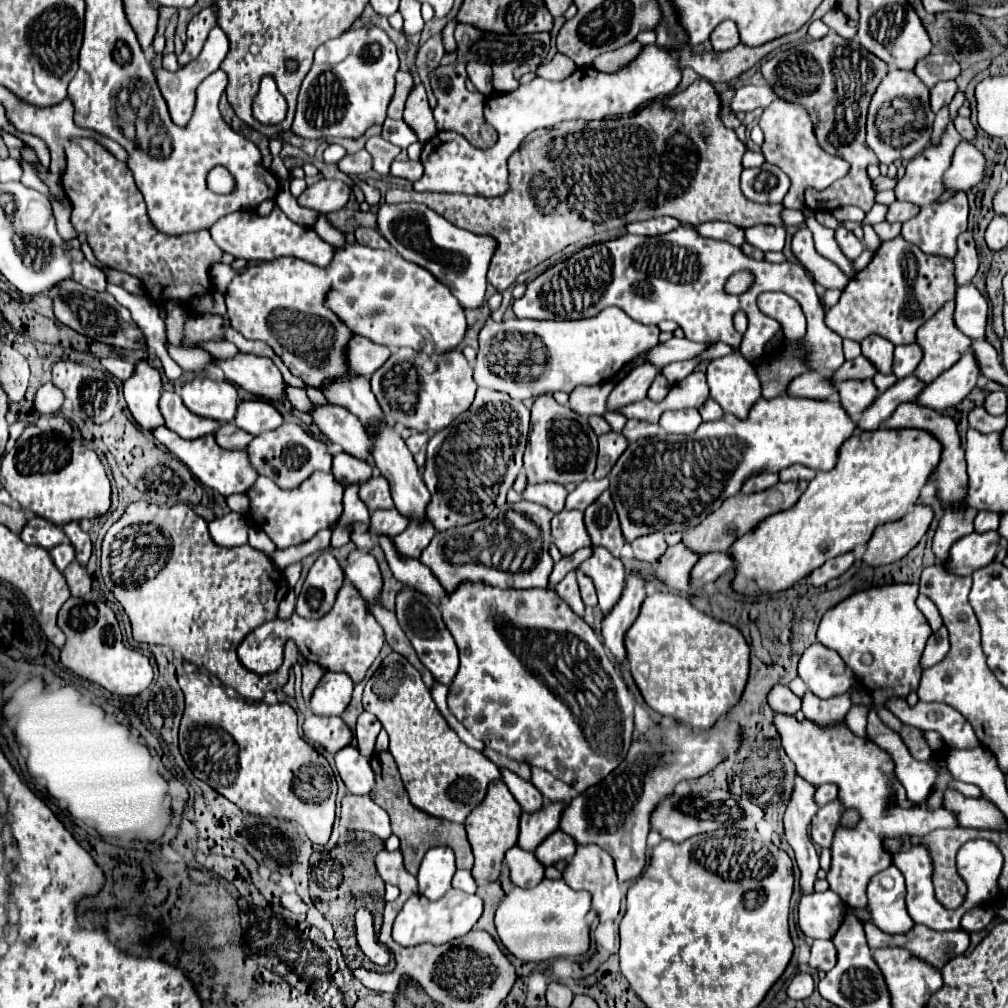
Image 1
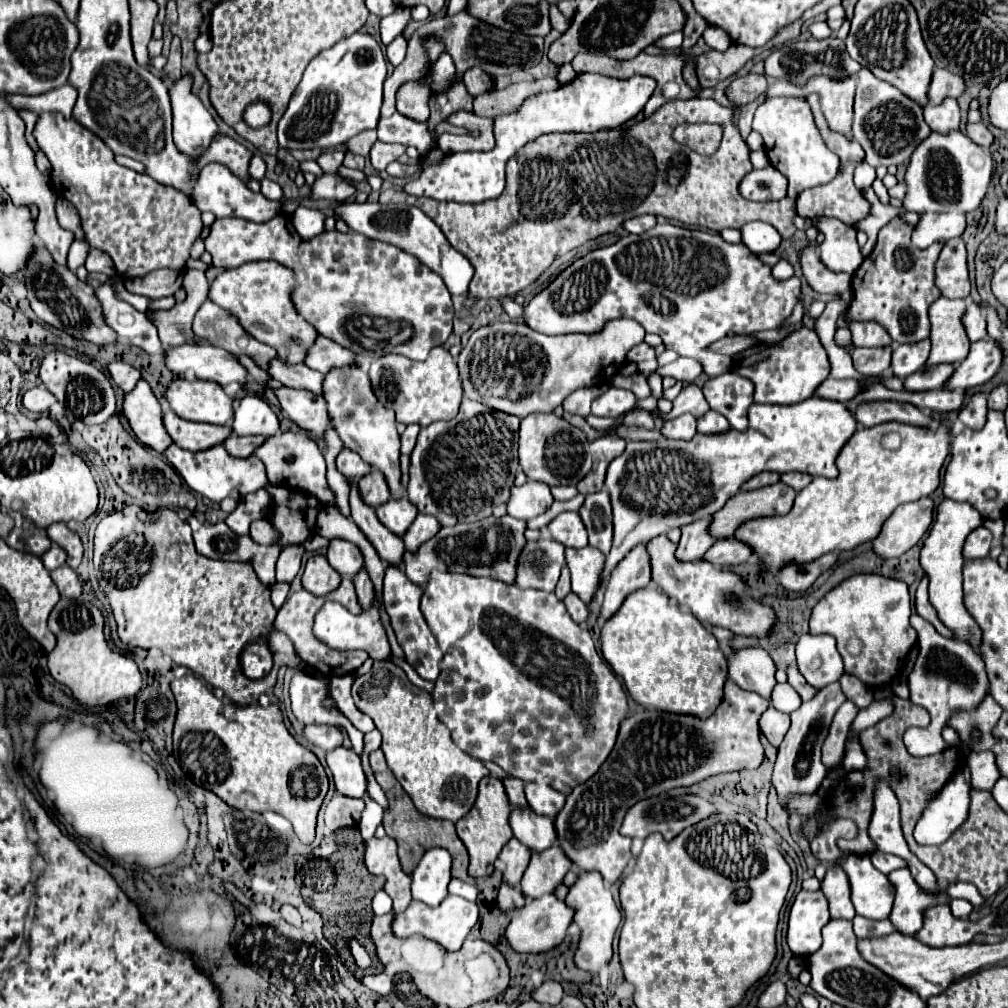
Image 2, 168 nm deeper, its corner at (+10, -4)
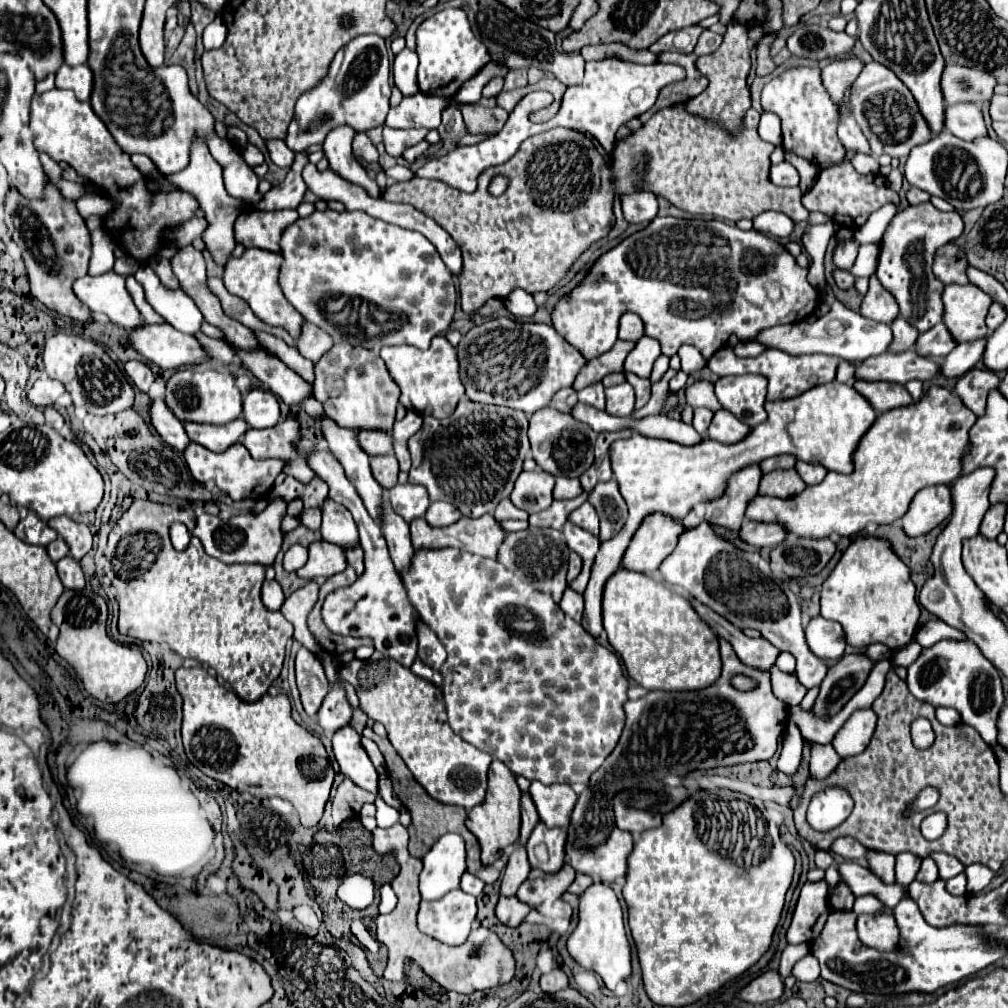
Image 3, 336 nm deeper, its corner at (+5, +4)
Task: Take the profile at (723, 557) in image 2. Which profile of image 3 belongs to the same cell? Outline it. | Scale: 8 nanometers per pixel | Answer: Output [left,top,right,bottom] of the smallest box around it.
[739,521,785,549]

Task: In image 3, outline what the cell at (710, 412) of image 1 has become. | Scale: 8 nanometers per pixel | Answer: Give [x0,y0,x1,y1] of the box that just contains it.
[709,409,749,445]

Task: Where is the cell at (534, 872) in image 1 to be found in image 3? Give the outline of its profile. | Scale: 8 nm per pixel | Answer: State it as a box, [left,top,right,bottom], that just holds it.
[497,897,531,927]

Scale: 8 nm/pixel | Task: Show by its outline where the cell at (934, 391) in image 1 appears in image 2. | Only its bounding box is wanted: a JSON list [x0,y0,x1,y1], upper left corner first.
[944,339,1004,391]

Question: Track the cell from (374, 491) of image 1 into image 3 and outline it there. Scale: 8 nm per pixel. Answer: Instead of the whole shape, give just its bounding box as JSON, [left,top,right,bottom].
[371,455,399,489]

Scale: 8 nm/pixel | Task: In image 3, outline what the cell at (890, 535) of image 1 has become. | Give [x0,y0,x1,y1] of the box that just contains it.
[901,485,951,537]

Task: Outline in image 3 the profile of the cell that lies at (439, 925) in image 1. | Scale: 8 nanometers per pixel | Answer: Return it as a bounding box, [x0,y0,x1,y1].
[417,889,477,945]

